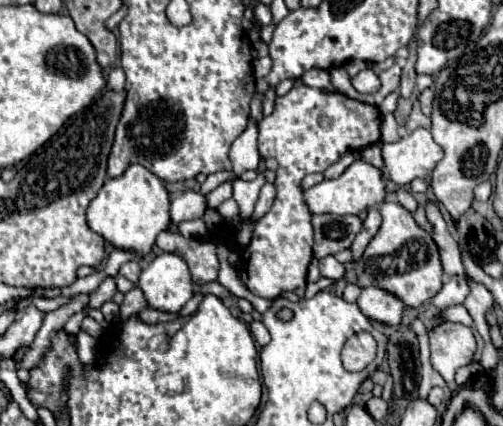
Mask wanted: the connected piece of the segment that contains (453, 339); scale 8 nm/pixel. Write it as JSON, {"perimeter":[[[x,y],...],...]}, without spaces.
{"perimeter":[[[440,323],[430,331],[432,367],[444,377],[446,383],[454,383],[454,375],[460,367],[470,365],[476,339],[470,327],[460,323]]]}

